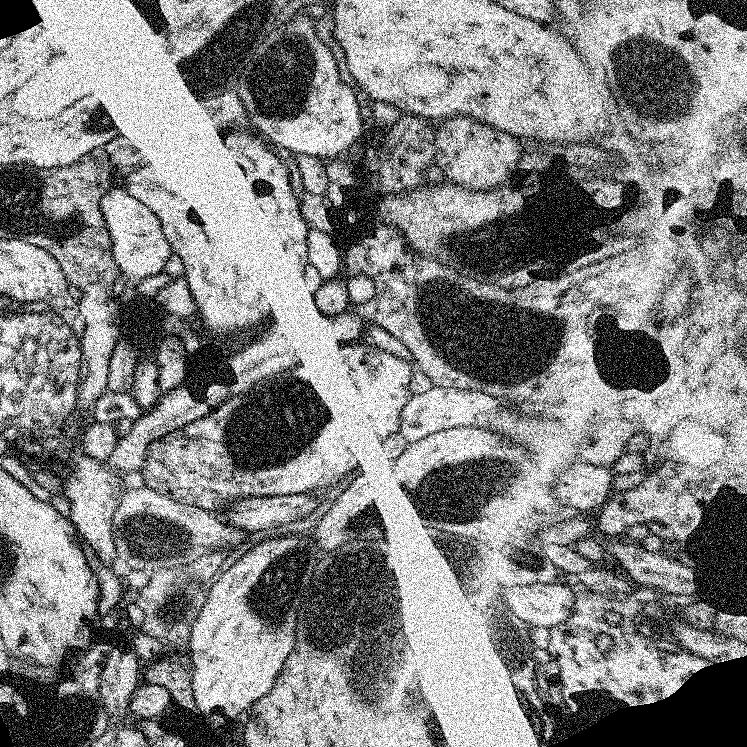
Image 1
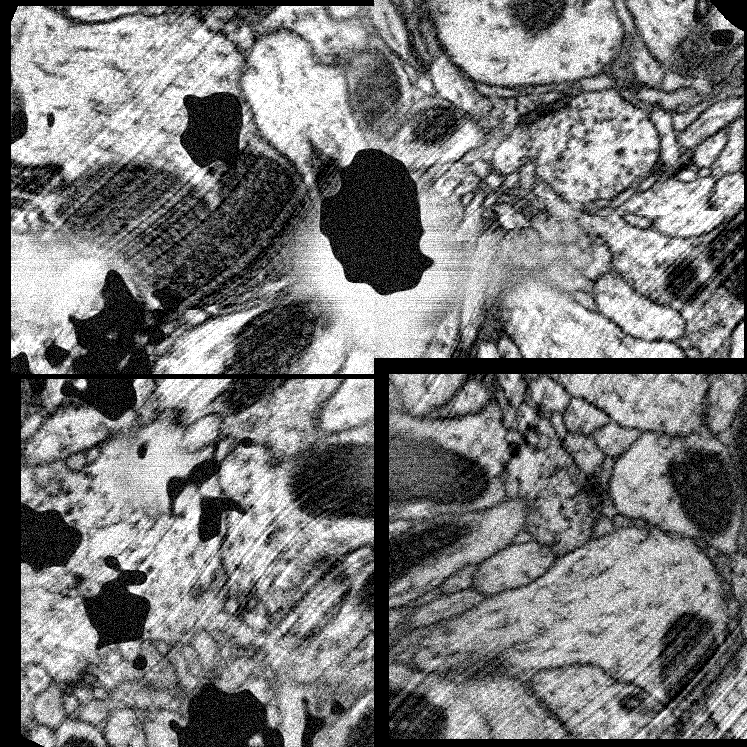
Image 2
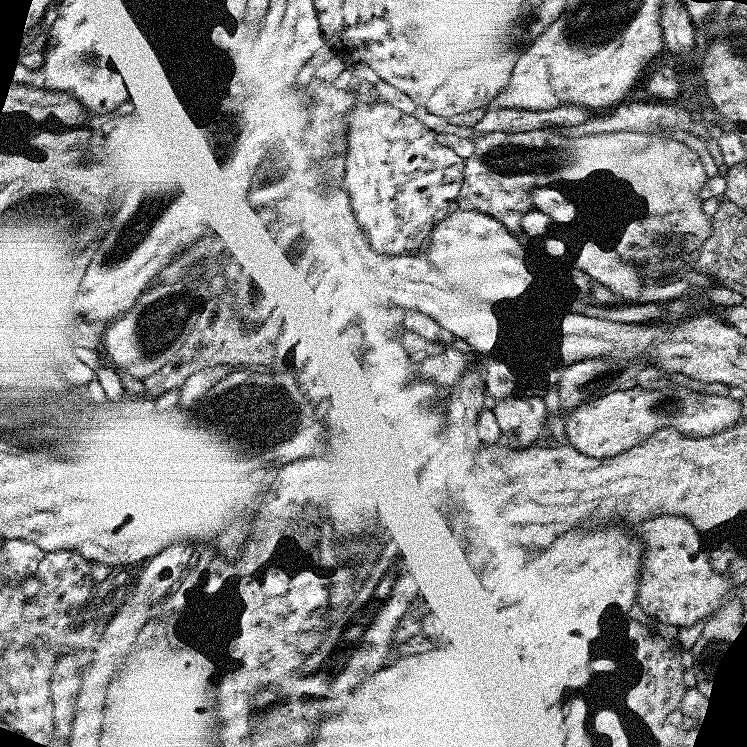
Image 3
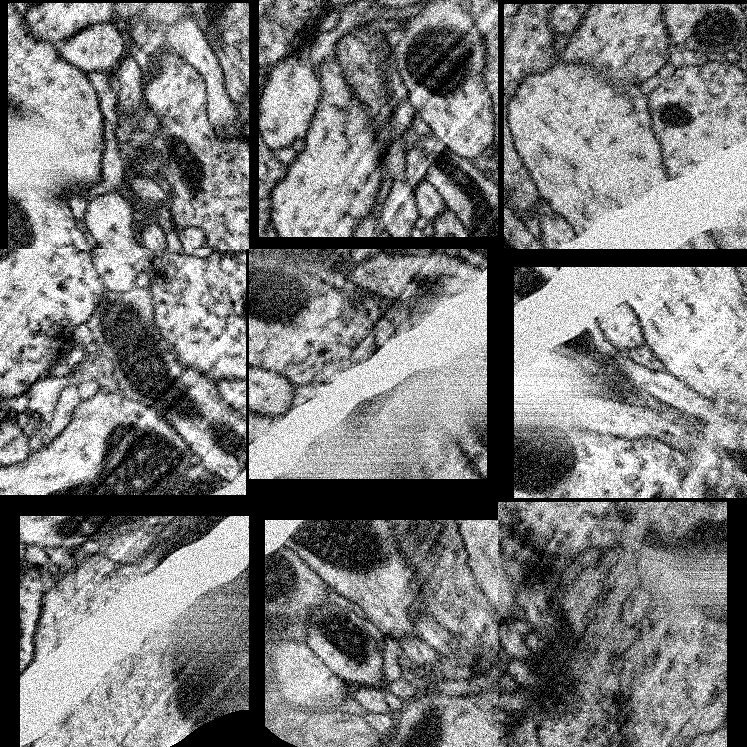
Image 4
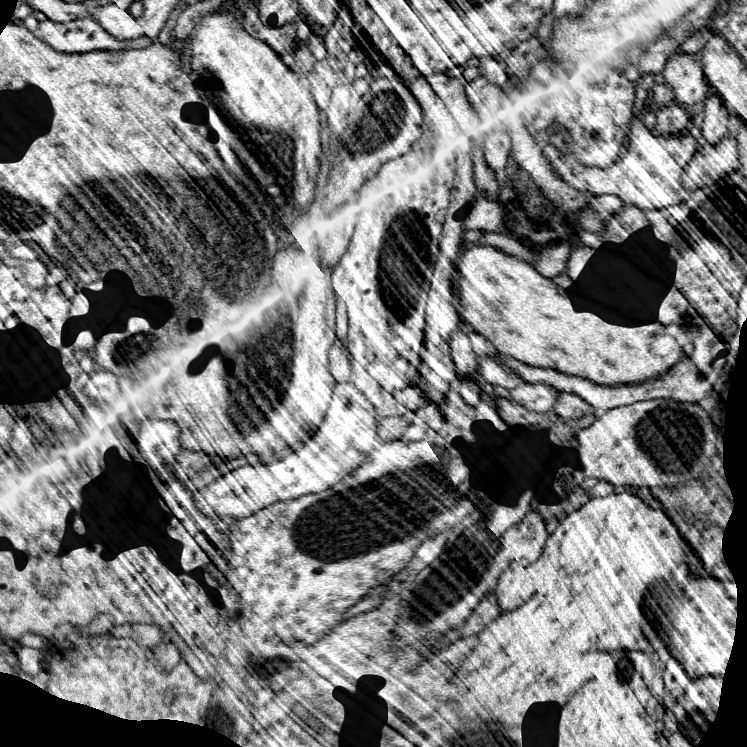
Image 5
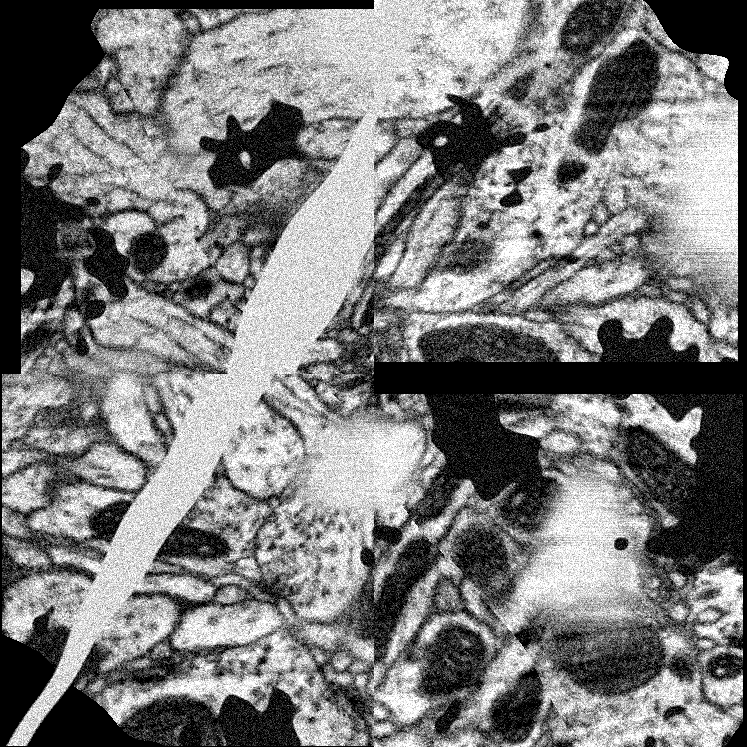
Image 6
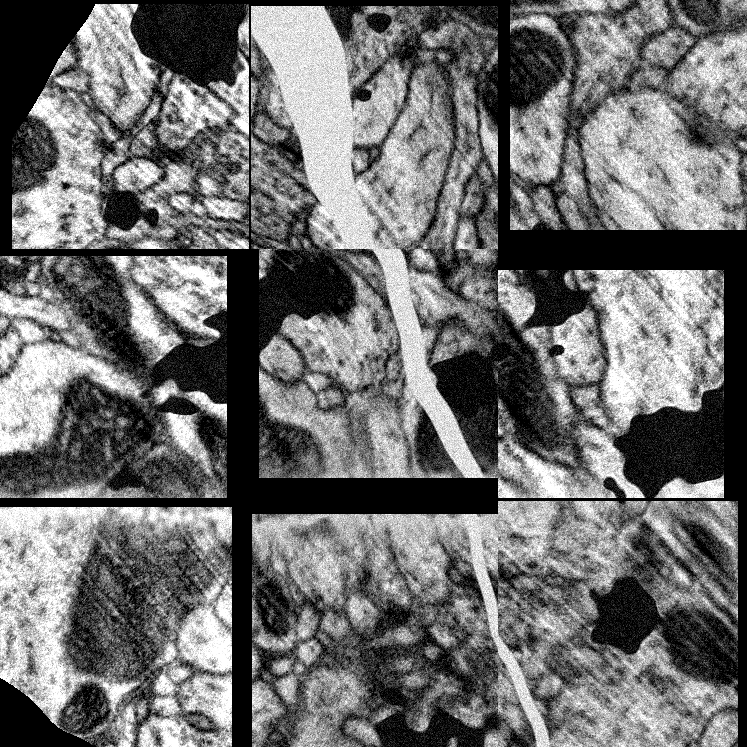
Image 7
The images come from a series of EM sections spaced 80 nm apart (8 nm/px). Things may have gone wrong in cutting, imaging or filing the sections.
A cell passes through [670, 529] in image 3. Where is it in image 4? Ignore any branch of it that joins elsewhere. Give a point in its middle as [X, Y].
[622, 33]

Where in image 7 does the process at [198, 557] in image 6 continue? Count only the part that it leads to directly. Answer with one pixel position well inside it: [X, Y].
[265, 180]

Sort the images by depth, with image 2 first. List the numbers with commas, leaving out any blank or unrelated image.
2, 1, 5, 7, 4, 6, 3

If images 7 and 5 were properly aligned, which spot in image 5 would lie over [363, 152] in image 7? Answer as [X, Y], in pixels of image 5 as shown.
[560, 268]

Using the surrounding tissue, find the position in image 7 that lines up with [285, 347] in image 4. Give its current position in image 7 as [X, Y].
[317, 331]

